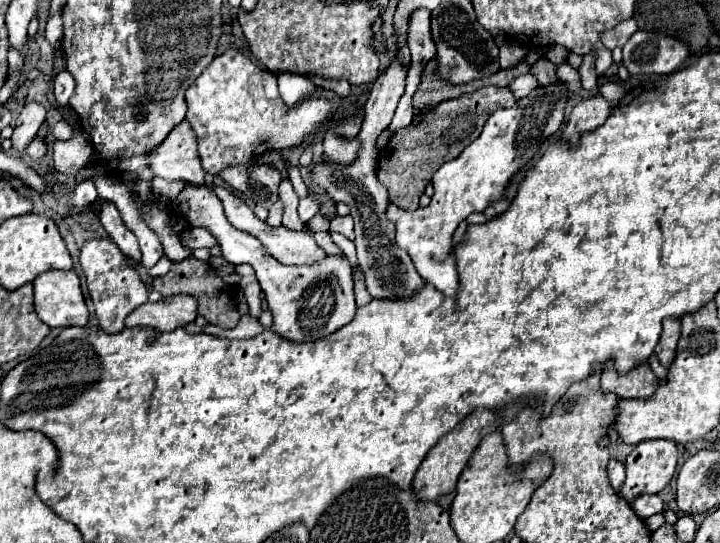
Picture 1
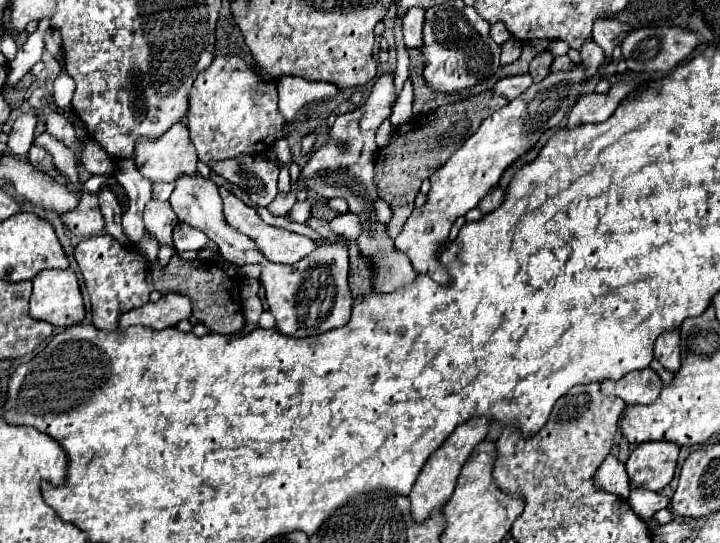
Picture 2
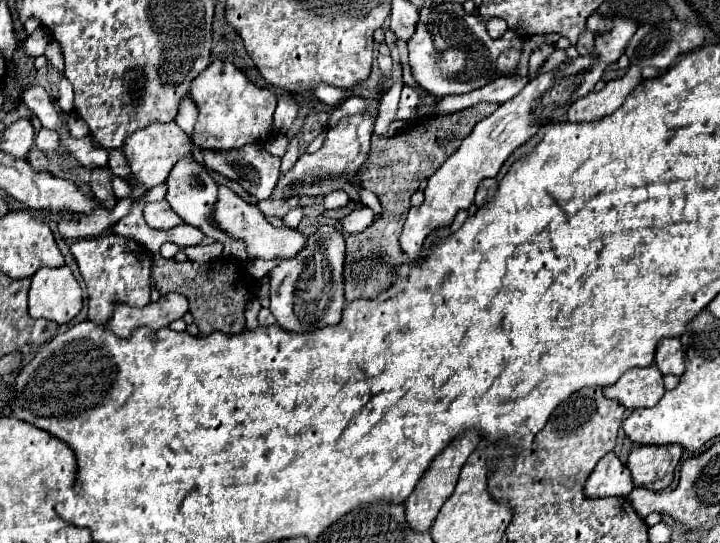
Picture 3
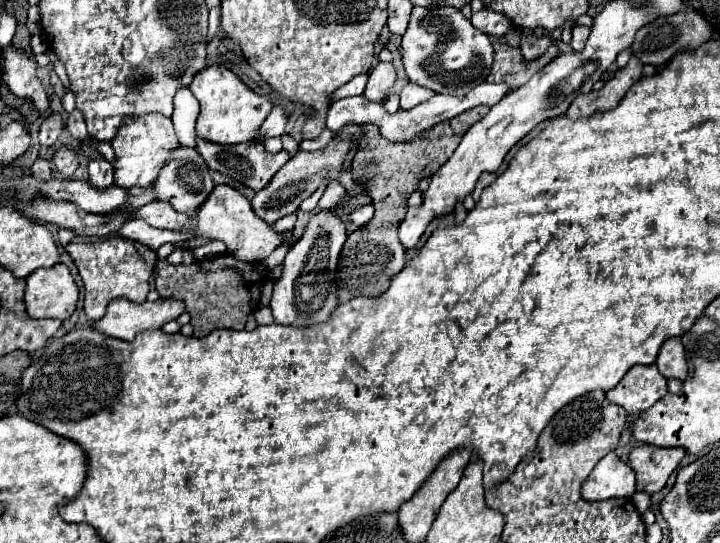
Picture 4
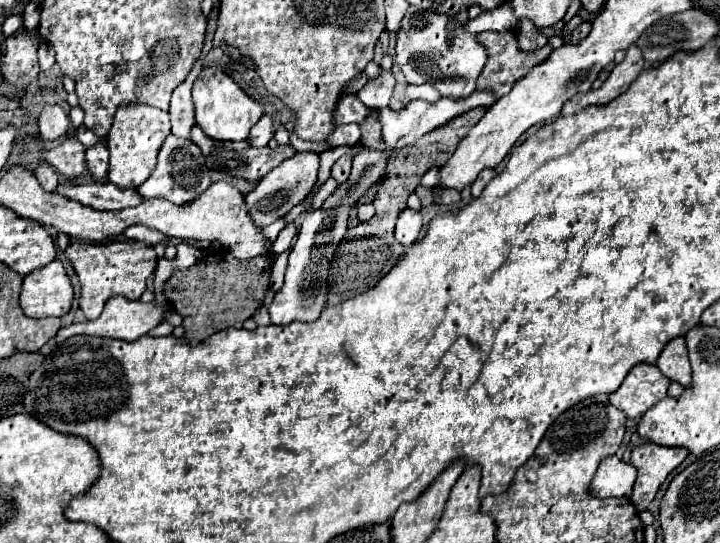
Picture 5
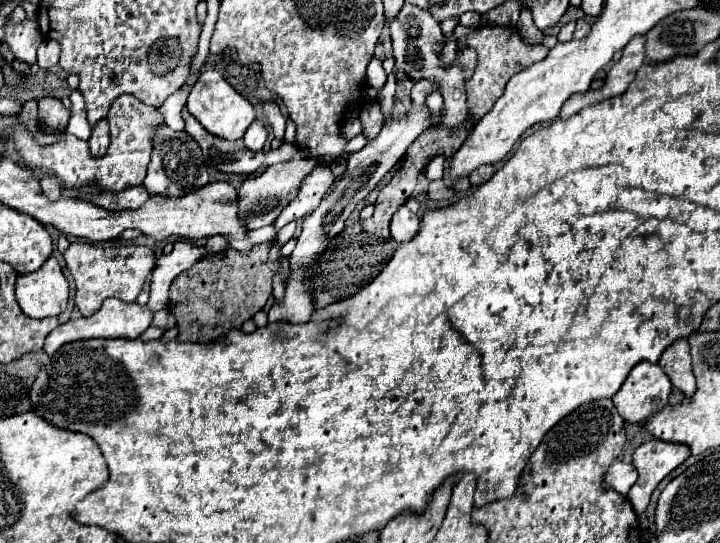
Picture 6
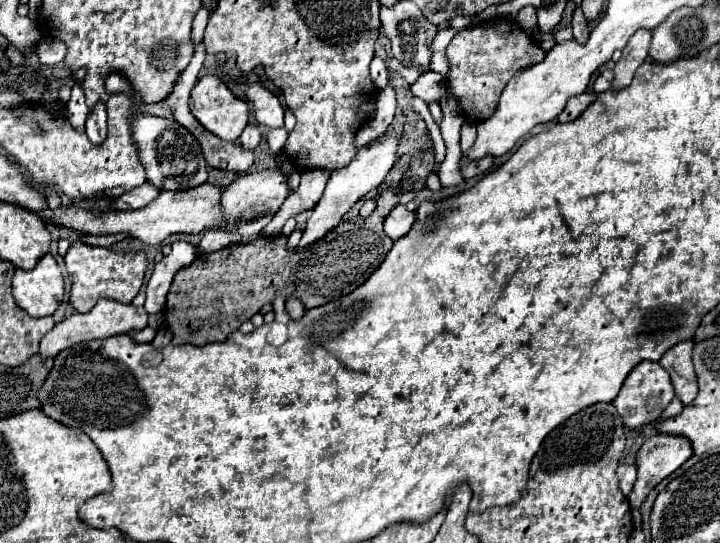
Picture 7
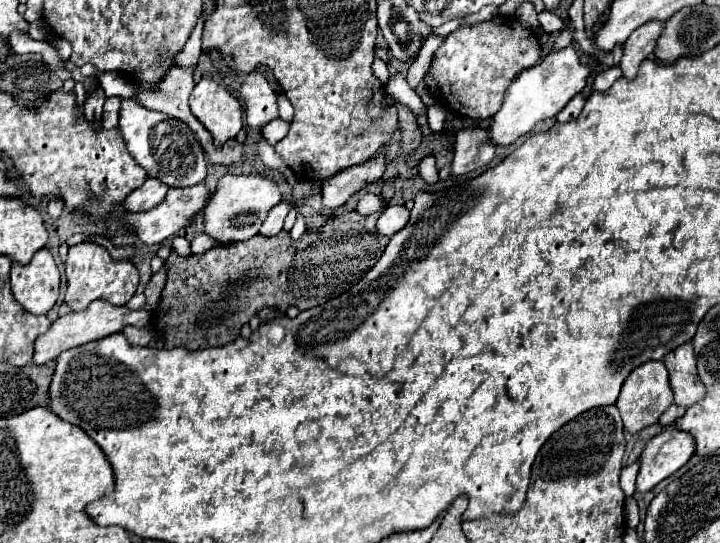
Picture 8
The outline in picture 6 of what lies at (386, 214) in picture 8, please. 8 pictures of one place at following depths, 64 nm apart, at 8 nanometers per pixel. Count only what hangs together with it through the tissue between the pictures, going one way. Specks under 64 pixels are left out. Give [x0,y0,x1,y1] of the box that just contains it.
[390,205,420,242]

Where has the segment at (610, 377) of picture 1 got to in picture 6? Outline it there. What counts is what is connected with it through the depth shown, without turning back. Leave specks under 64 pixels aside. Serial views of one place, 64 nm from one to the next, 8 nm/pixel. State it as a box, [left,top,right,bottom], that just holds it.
[612,362,672,424]

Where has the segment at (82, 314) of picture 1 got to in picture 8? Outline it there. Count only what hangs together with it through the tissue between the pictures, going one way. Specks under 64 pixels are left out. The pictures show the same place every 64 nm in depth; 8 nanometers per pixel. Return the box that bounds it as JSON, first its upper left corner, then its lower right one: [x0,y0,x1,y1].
[10,248,60,314]

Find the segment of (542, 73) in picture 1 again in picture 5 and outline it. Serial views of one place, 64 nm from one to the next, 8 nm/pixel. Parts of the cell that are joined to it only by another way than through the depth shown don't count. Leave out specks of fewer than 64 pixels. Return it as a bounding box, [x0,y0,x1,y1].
[518,20,548,50]

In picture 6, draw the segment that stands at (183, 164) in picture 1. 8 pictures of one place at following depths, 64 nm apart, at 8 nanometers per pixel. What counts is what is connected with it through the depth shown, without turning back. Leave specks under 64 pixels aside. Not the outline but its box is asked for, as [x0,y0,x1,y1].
[4,94,164,192]

